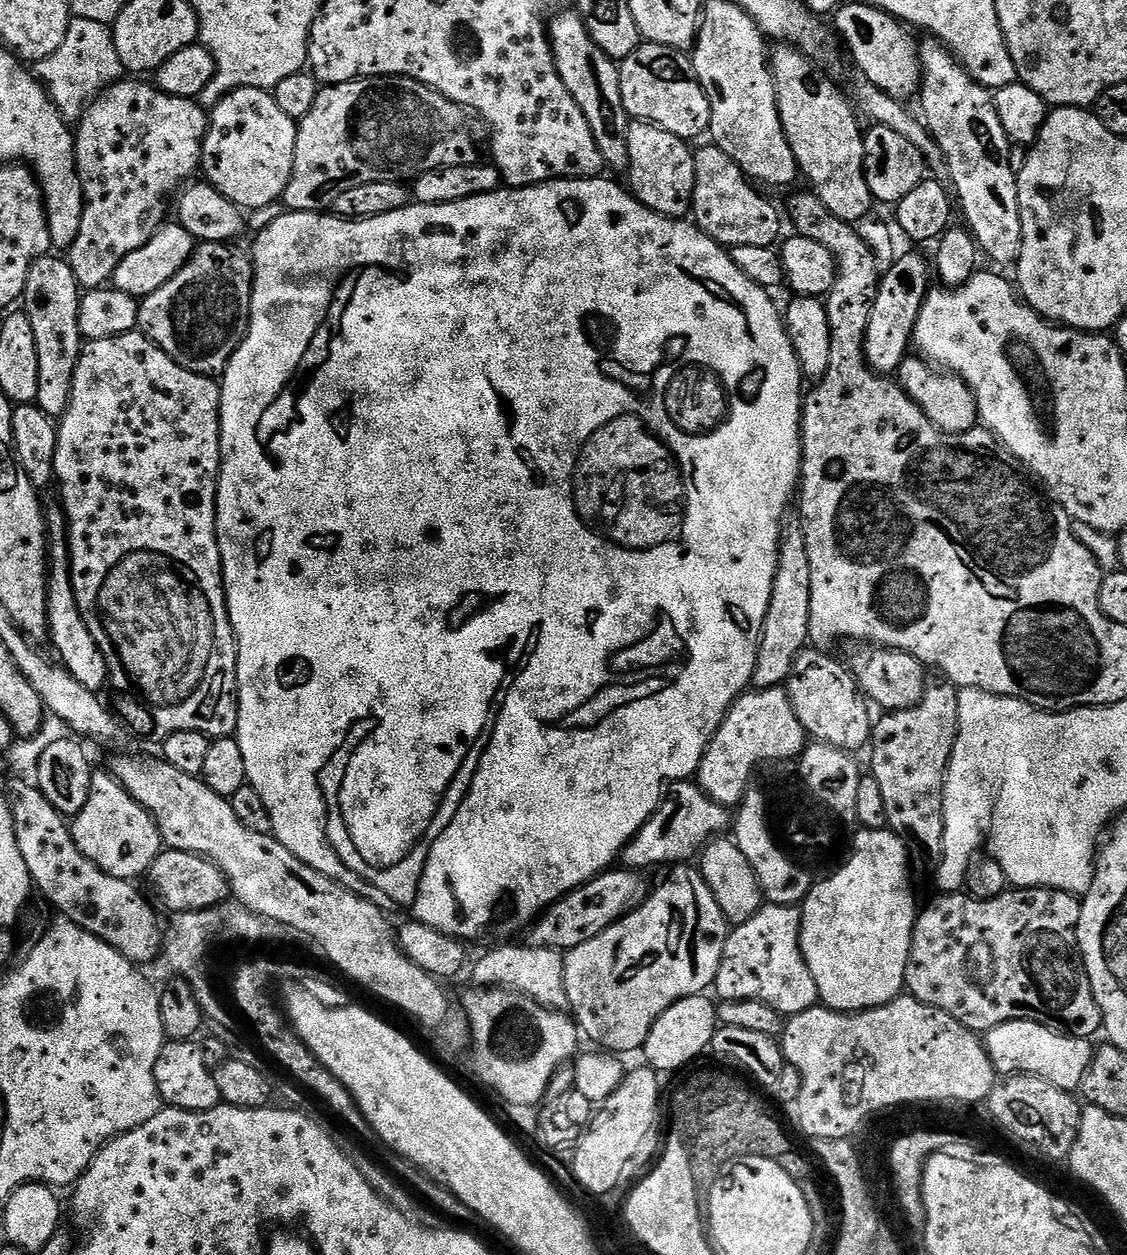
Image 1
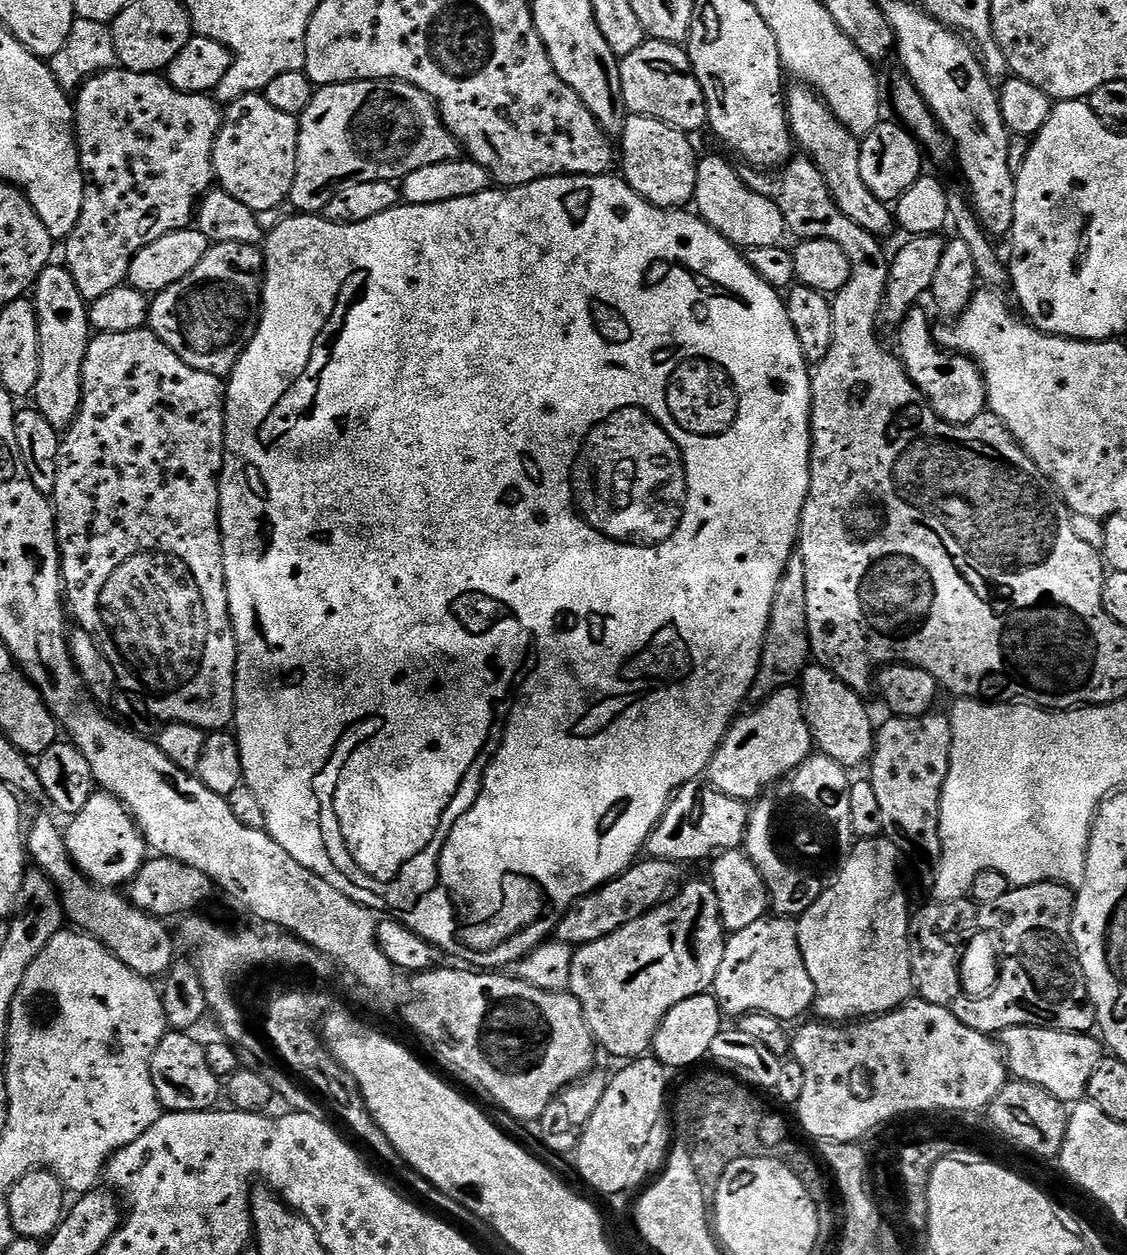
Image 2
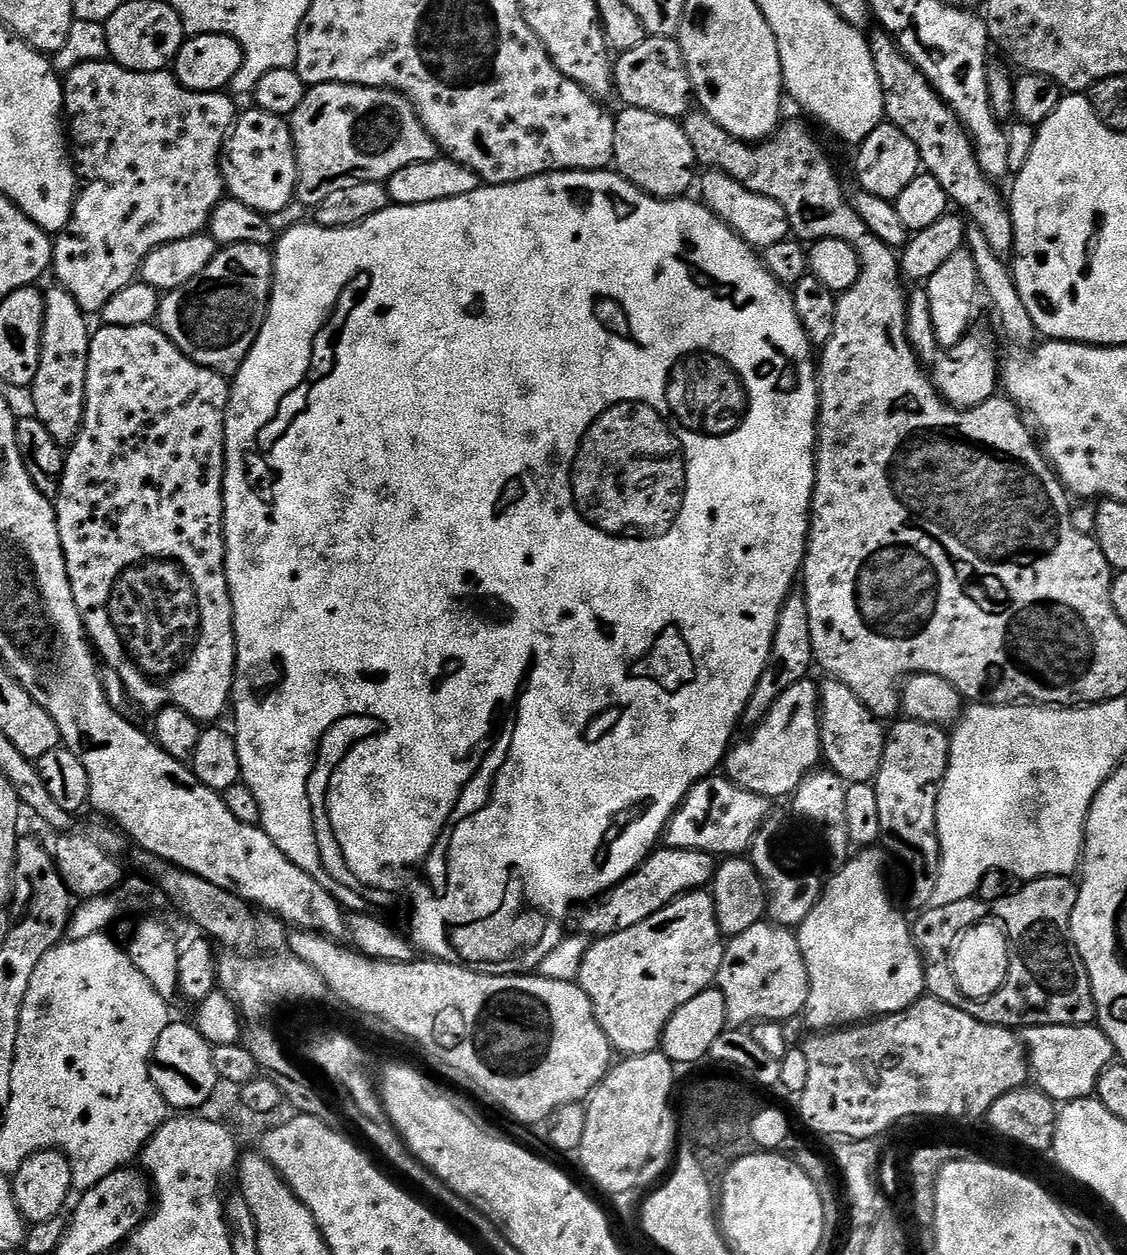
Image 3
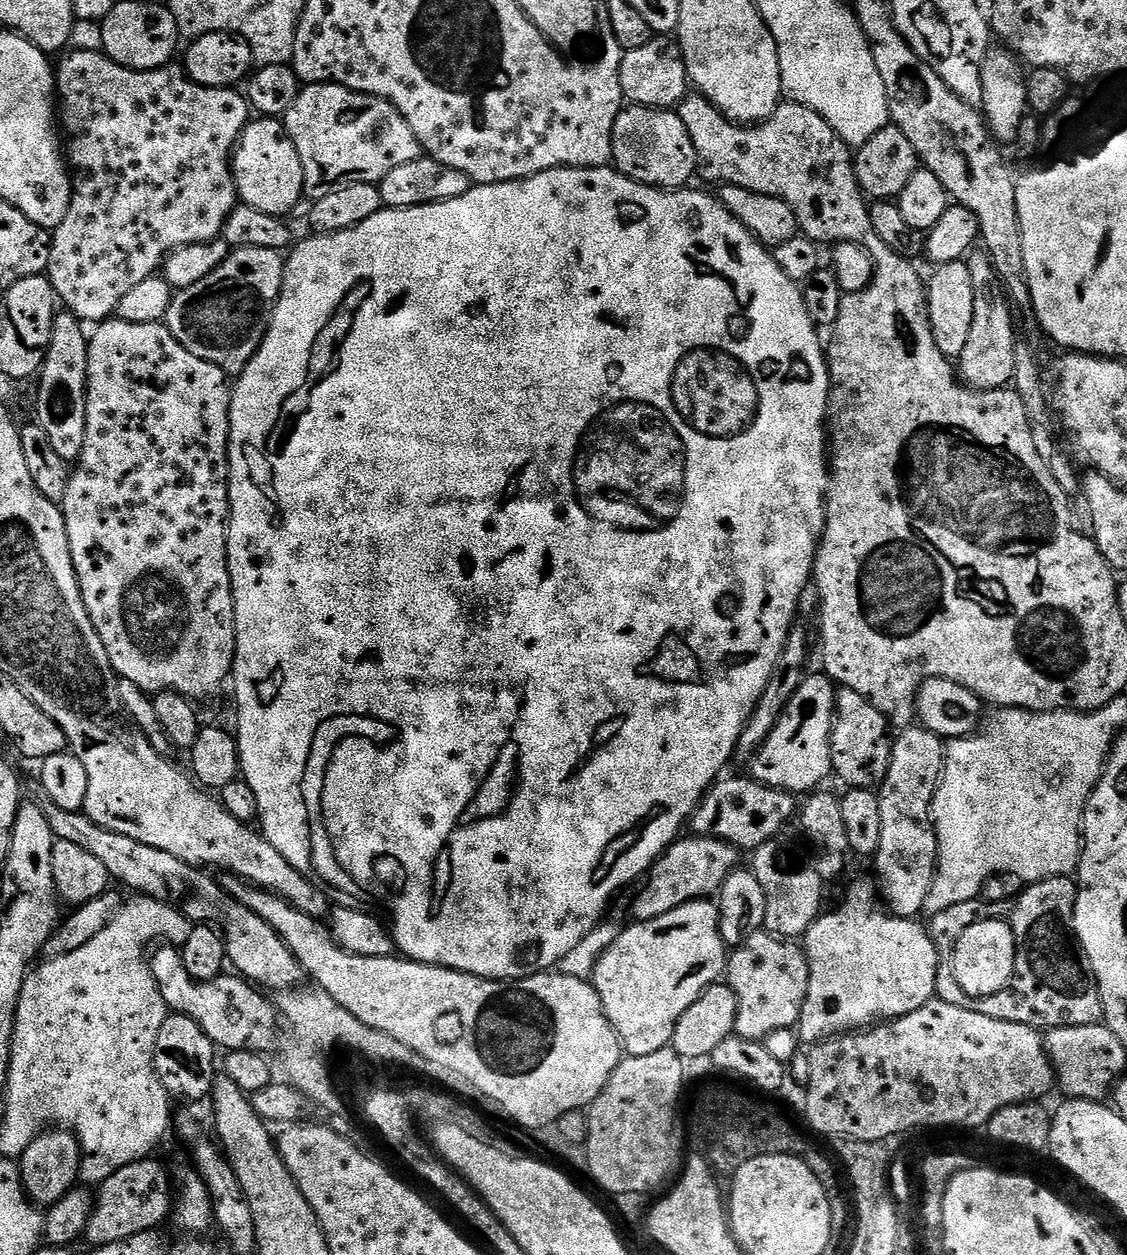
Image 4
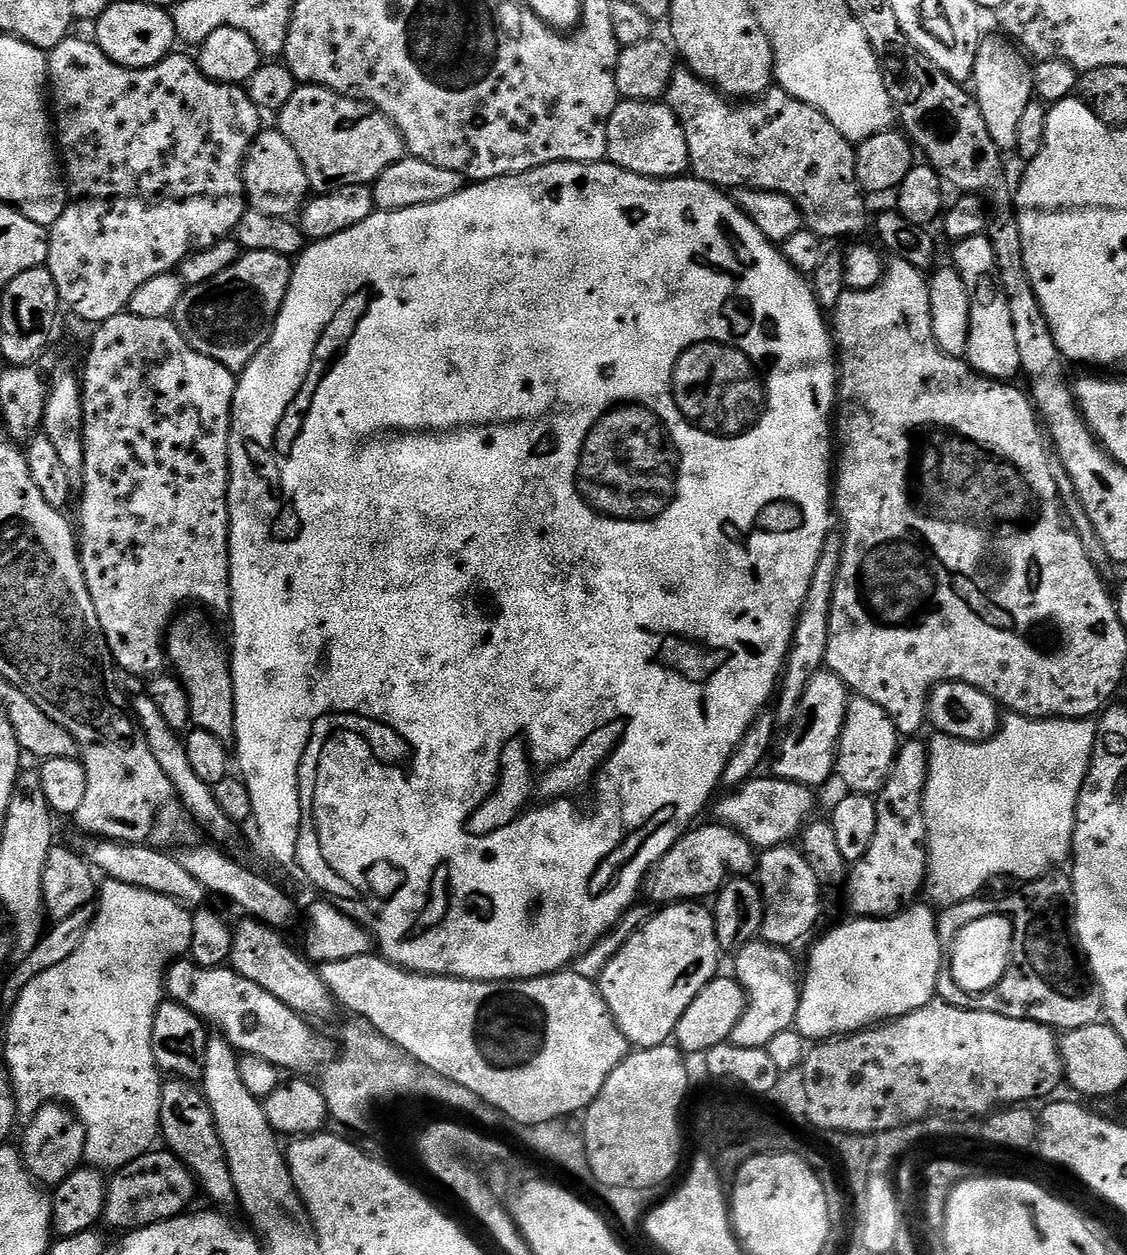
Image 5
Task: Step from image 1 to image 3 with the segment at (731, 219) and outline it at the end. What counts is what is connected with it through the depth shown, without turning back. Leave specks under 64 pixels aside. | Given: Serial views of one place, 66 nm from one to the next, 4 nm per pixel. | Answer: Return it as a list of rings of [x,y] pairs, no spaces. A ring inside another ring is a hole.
[[[715,170],[705,171],[699,177],[698,192],[699,188],[699,199],[719,220],[726,222],[726,226],[733,228],[750,247],[762,250],[766,246],[774,246],[774,242],[789,239],[790,229],[786,210],[778,202],[774,202],[774,198],[754,194],[750,190],[746,190],[744,184],[739,184],[724,172]]]

